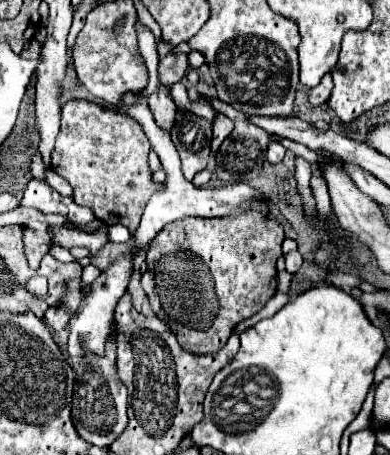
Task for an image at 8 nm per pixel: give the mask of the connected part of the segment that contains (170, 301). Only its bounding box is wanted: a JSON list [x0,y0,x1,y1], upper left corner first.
[141,206,283,354]

